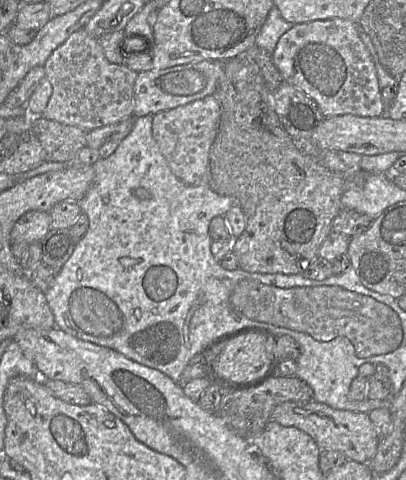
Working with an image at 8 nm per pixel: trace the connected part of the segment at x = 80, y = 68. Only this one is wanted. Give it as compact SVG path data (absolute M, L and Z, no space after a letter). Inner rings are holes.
M85 29L72 33L45 62L52 95L41 116L91 131L133 116L134 85L138 72L108 61L98 38Z

